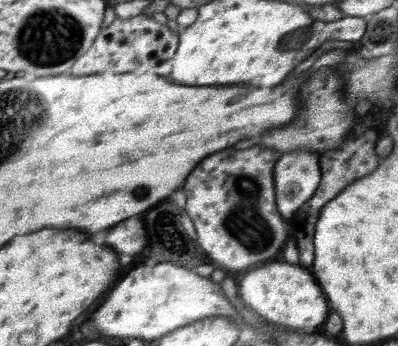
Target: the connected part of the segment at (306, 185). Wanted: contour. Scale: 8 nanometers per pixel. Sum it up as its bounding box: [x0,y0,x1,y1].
[273,153,321,220]

